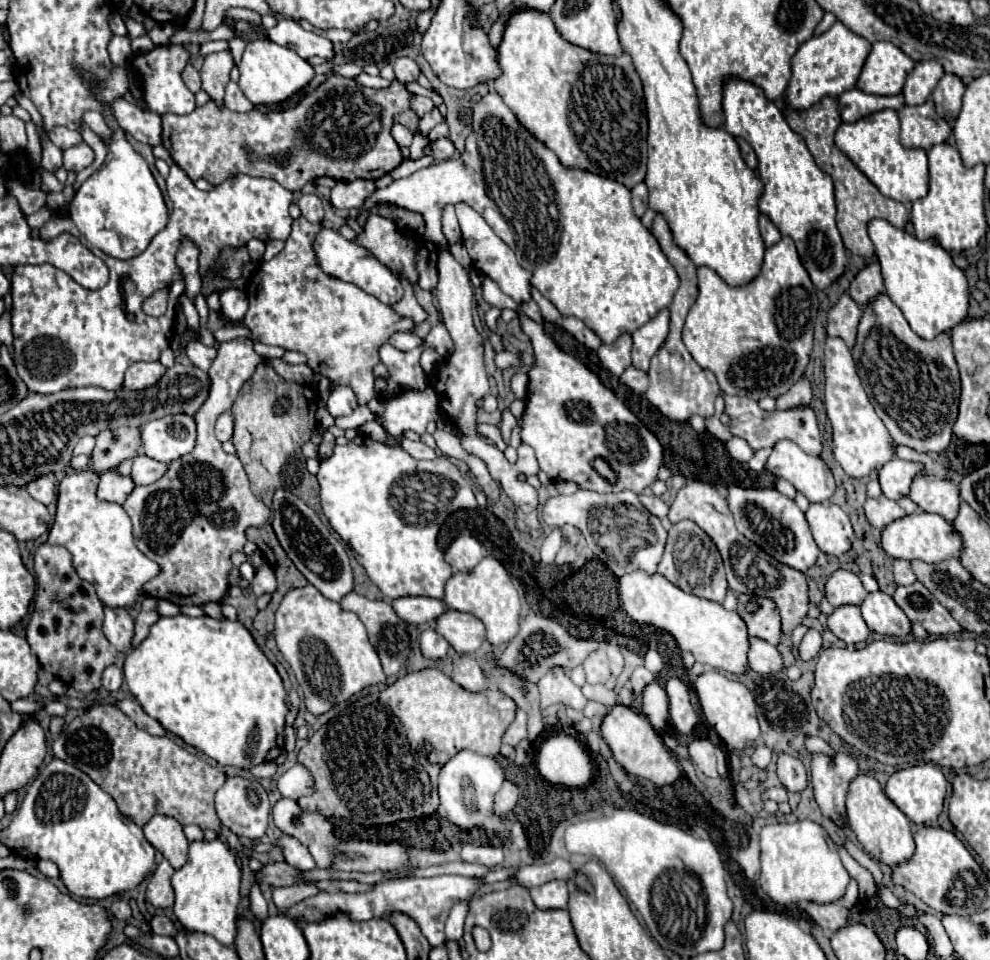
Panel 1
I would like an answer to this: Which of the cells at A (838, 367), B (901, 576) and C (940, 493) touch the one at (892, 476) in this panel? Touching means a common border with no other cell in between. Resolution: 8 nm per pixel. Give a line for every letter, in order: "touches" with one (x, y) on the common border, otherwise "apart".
A: touches (884, 464)
B: apart
C: touches (917, 474)

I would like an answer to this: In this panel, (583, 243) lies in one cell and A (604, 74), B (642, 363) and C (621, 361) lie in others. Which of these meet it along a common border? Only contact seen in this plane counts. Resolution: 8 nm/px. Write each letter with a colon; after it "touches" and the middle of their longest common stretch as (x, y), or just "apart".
A: touches (549, 148)
B: touches (649, 320)
C: touches (616, 339)

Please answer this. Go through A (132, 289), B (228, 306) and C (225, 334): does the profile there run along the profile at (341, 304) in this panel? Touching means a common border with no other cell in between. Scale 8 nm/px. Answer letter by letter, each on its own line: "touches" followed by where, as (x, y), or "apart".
A: touches (290, 230)
B: touches (247, 309)
C: touches (248, 328)

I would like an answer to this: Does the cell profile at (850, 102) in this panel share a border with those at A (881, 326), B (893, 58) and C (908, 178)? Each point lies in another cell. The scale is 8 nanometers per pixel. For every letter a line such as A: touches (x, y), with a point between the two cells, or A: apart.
A: apart
B: touches (877, 94)
C: touches (869, 114)

